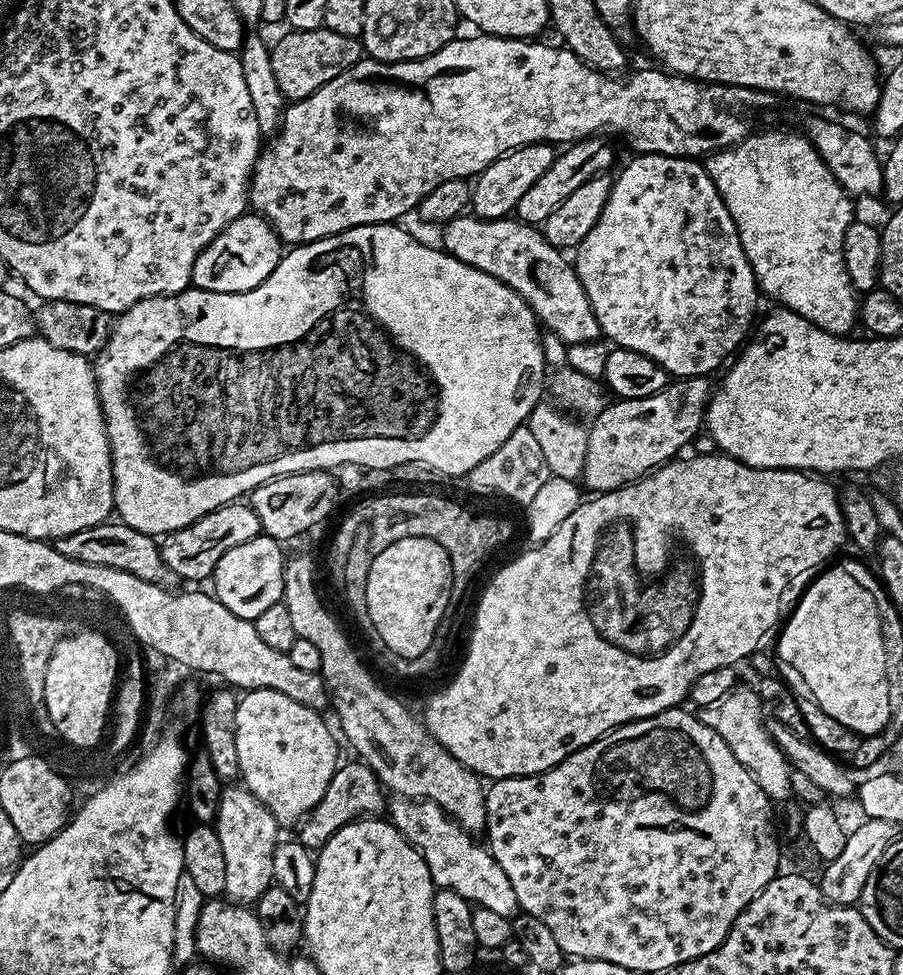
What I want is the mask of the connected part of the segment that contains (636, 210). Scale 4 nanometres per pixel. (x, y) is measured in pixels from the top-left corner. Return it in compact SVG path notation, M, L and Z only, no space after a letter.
M653 152L636 154L631 158L633 160L621 170L620 177L617 175L613 179L610 198L606 202L594 230L590 230L590 234L586 234L586 238L579 248L575 249L574 267L576 273L590 298L590 306L598 318L601 333L615 347L634 350L638 354L646 354L646 358L658 362L658 366L662 366L672 378L708 376L724 359L727 361L745 343L746 337L757 319L758 281L756 275L742 250L742 242L738 230L734 226L734 218L730 218L730 210L726 210L726 202L718 194L707 167L699 159L687 156L663 156Z

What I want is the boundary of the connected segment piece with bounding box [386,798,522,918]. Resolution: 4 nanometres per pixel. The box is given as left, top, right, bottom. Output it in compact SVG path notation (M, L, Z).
M392 798L387 801L386 816L420 851L437 889L454 890L454 894L462 894L462 898L466 898L469 904L494 910L509 918L515 917L521 911L518 894L514 892L514 886L510 886L510 878L506 878L506 870L498 866L487 847L480 845L479 848L476 845L477 837L446 815L442 806L429 800Z

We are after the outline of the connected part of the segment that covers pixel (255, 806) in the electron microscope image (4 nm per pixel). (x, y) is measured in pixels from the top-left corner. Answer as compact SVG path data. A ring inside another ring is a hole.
M228 786L221 791L220 794L220 802L216 806L216 819L214 821L214 827L216 833L218 834L218 842L222 842L222 854L226 858L226 886L224 887L224 896L227 897L229 901L233 904L242 904L245 906L255 905L256 901L260 899L260 895L264 893L268 888L273 887L273 859L274 859L274 850L276 843L278 841L278 835L276 835L276 831L278 831L278 825L274 818L274 814L270 812L270 810L259 800L258 797L255 796L254 793L251 792L245 786L238 786L238 788L230 788L234 786Z

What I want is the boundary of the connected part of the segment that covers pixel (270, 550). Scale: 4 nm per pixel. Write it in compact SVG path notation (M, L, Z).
M265 534L230 548L211 574L213 596L240 618L254 622L267 607L279 603L284 597L286 552L282 548L279 541Z

